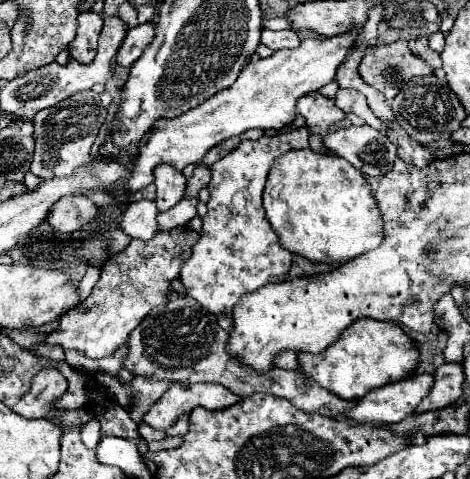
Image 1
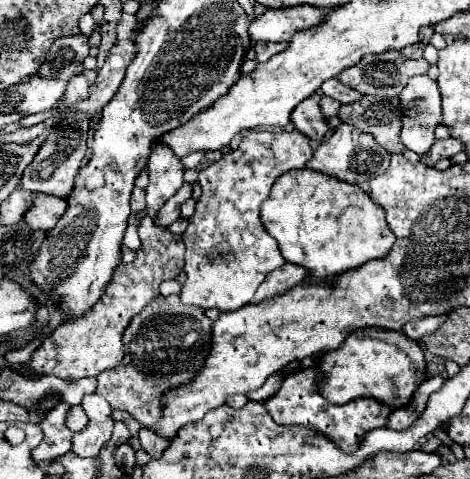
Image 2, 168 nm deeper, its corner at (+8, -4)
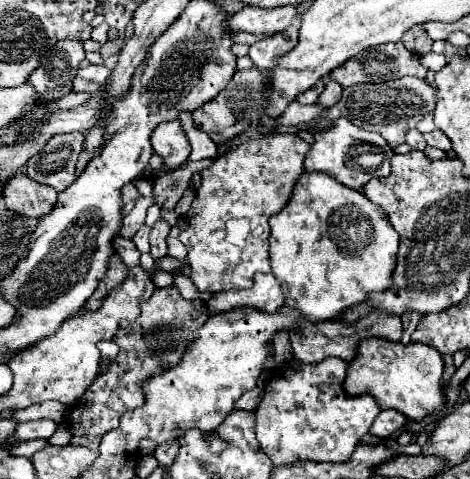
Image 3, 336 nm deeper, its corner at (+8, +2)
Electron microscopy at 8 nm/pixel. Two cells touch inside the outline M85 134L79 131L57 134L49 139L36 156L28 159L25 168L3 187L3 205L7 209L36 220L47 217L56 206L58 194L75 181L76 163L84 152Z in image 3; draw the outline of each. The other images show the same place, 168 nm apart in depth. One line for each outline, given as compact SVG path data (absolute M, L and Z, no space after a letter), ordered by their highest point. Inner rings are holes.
M79 131L57 134L49 139L25 165L26 176L36 183L64 191L75 181L76 163L84 152L85 134Z
M22 168L3 187L3 205L20 216L39 220L52 212L58 194L53 187L27 177L25 168Z

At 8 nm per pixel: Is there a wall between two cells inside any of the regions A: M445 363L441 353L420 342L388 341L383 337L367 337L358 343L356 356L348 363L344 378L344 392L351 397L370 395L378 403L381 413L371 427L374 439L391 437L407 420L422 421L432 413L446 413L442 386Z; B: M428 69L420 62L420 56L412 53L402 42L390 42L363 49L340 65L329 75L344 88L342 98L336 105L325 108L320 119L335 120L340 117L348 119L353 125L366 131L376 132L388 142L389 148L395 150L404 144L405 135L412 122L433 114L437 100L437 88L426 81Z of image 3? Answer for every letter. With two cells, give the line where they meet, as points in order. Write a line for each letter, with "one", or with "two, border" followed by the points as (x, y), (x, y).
A: two, border (381, 410), (391, 407), (395, 408), (407, 419)
B: two, border (425, 80), (416, 76), (406, 75), (378, 83), (356, 83), (344, 88)

